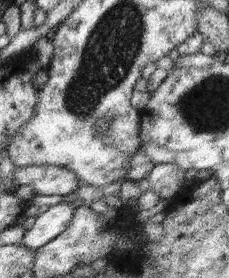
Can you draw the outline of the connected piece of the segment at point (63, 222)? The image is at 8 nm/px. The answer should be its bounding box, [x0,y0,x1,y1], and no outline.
[19,202,75,250]

